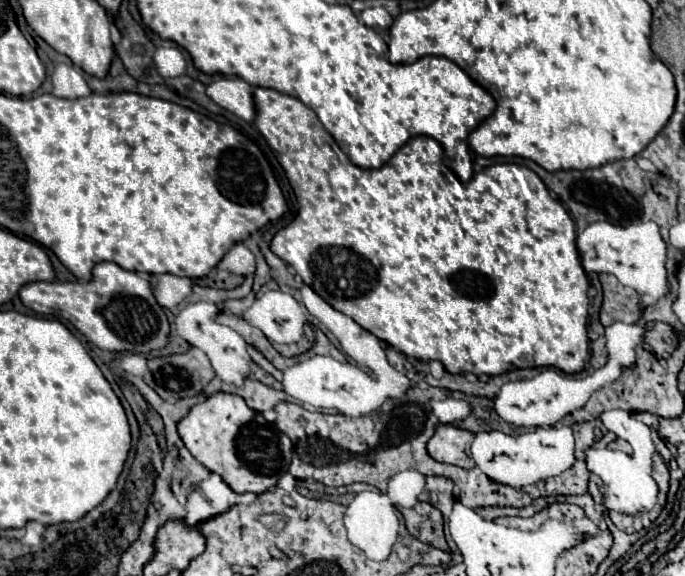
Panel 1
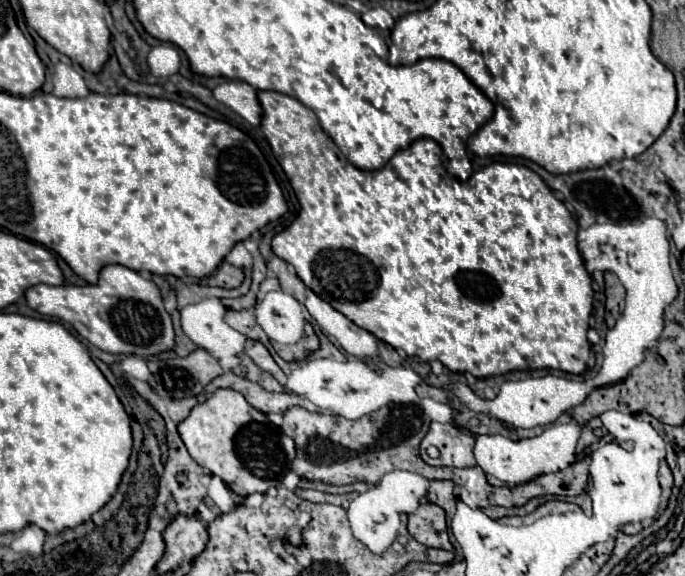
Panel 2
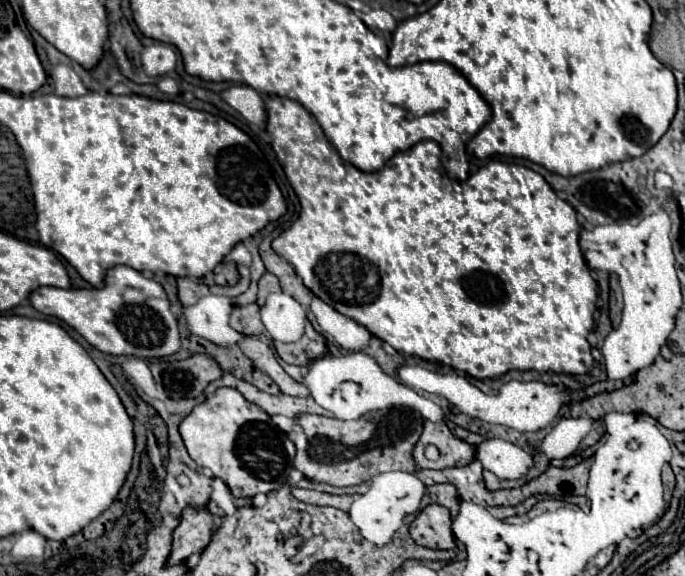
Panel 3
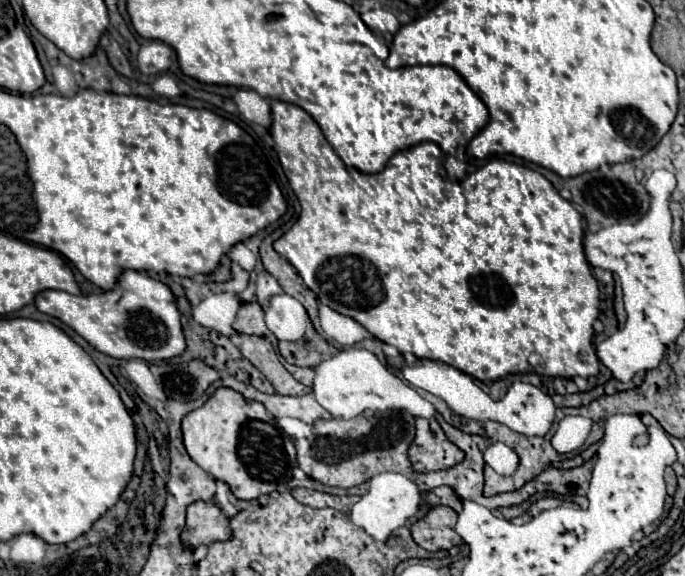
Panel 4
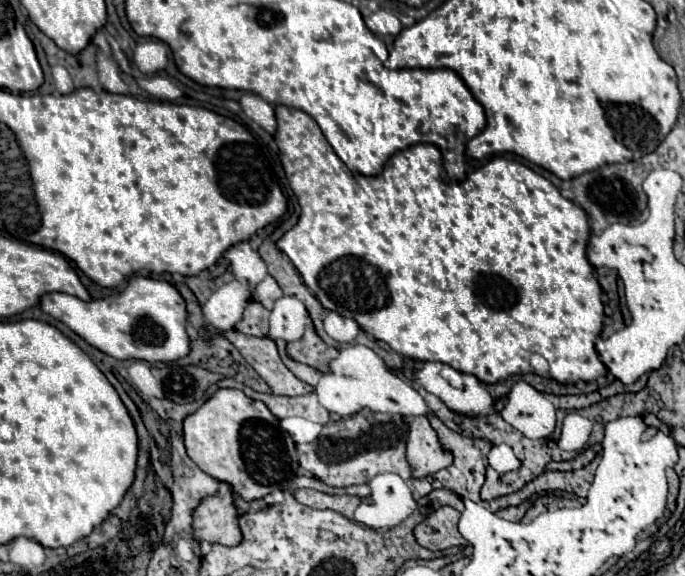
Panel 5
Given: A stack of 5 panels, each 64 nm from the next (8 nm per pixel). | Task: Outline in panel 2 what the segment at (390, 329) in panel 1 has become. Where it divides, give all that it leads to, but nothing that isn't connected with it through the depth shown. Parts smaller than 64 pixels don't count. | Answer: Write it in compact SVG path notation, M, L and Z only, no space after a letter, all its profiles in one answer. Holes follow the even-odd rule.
M260 92L258 94L262 104L262 132L266 134L272 152L280 166L284 168L296 198L300 202L300 214L298 218L286 228L286 232L280 232L272 238L272 250L276 256L286 260L294 266L300 280L324 302L328 302L334 310L342 312L346 318L350 318L360 328L374 334L378 340L390 344L396 350L406 352L408 356L420 356L424 362L440 360L450 372L470 372L476 378L486 376L500 376L510 370L564 370L570 374L584 374L588 370L588 358L590 358L590 342L586 338L592 302L594 302L594 290L592 290L592 278L584 268L582 256L576 246L576 232L578 224L572 218L570 210L560 202L552 190L544 184L544 180L532 172L530 168L522 164L502 164L494 162L474 176L468 178L468 182L460 182L452 178L442 162L440 162L440 146L430 138L420 138L412 142L408 148L396 152L392 156L392 174L390 168L382 168L376 172L364 172L352 166L338 146L332 142L332 138L322 130L318 124L316 114L306 108L302 102L298 102L292 96L280 94L280 92Z

